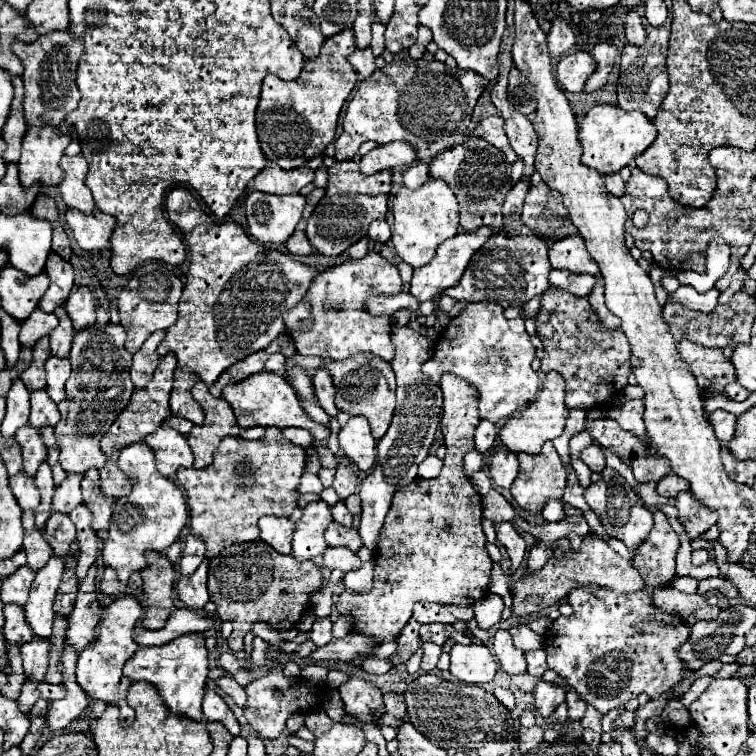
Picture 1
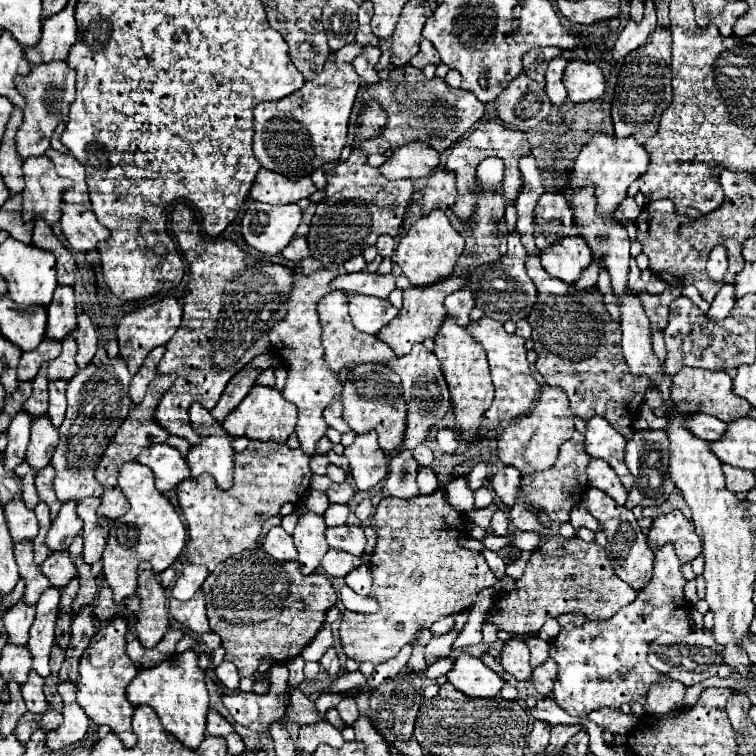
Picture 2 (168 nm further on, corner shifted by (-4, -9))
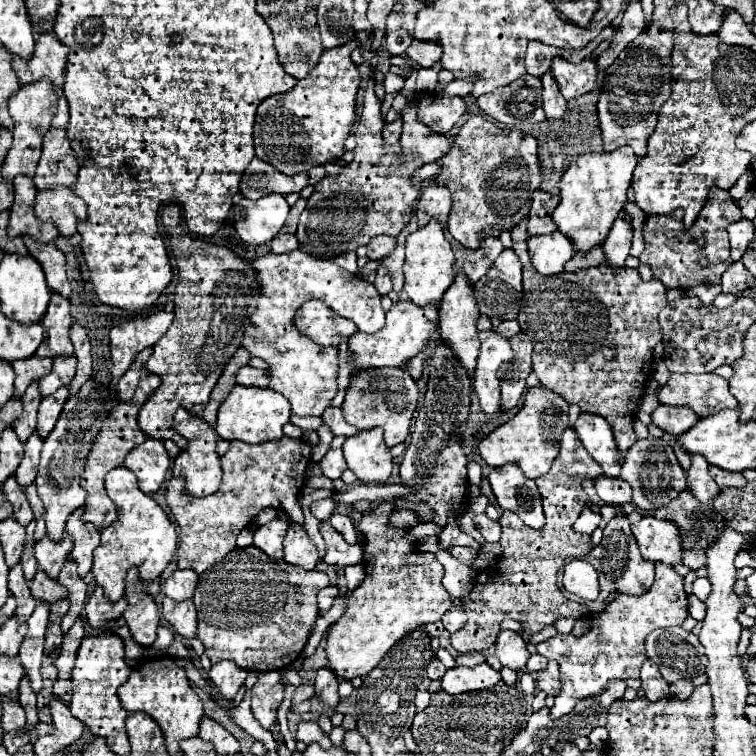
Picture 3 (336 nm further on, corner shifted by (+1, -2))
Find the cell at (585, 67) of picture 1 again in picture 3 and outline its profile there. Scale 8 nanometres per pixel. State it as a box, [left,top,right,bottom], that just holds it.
[550,58,598,100]

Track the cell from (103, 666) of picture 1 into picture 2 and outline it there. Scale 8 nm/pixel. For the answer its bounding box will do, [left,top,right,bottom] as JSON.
[77,619,137,749]

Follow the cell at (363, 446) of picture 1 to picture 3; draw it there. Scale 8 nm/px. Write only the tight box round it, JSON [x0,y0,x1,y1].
[344,430,392,484]

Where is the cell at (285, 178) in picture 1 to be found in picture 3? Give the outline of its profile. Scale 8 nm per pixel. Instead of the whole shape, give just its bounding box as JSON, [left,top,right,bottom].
[240,158,308,200]

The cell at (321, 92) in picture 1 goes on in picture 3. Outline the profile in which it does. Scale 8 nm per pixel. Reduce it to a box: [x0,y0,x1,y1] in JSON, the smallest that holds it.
[254,42,360,174]

